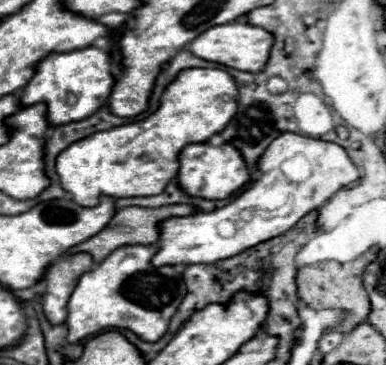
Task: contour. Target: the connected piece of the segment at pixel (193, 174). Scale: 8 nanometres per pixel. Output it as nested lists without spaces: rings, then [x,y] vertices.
[[[207,142],[203,144],[187,144],[179,152],[179,172],[177,172],[177,184],[183,192],[189,192],[189,196],[207,198],[207,200],[223,200],[237,192],[241,186],[249,182],[247,166],[231,144],[223,146],[211,146]]]

